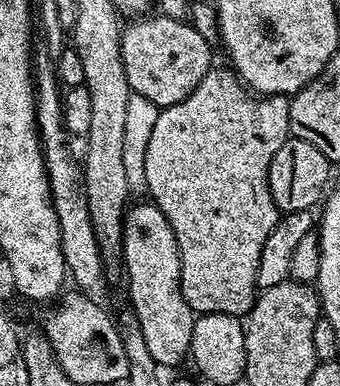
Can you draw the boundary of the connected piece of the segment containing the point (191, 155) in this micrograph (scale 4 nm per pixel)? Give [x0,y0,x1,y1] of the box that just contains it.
[144,67,290,318]

